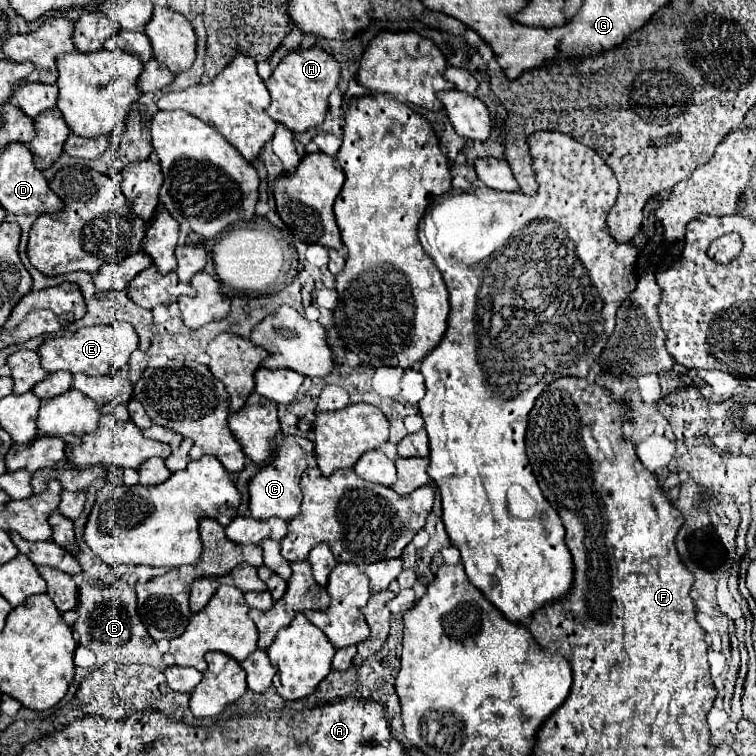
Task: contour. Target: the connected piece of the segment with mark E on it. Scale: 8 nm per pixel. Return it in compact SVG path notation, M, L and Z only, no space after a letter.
M113 323L113 325L95 325L95 327L81 327L71 337L53 337L47 339L39 349L41 367L47 373L53 371L69 371L69 373L85 373L85 375L107 375L111 369L121 369L127 365L129 355L137 349L137 333L129 323Z

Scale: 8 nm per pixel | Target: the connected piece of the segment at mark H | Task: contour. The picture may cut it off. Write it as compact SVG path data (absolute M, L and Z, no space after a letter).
M317 45L287 53L267 79L267 89L271 91L271 105L267 107L267 113L273 121L287 125L291 131L307 131L321 125L327 111L327 97L337 87L339 73L341 63Z

